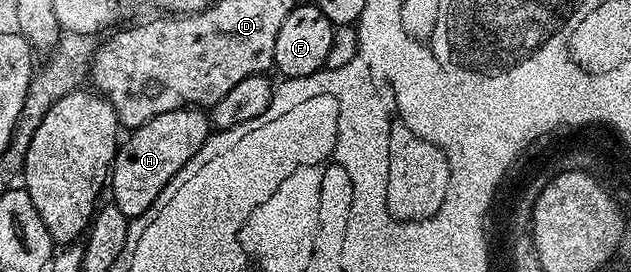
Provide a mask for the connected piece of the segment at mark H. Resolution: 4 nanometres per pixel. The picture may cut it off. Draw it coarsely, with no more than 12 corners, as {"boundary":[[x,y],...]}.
{"boundary":[[198,107],[133,130],[110,164],[109,200],[138,217],[209,139]]}

